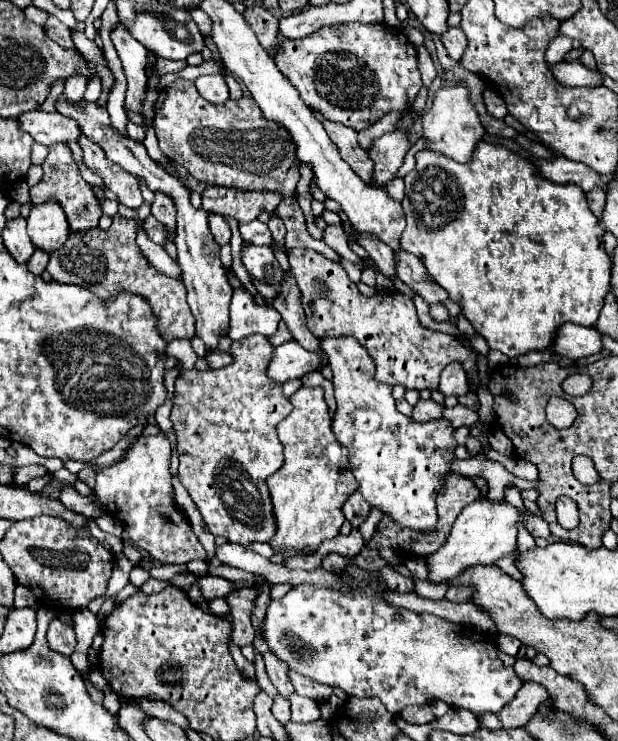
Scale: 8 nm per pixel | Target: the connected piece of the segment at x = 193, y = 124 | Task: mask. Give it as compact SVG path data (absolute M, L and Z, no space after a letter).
M184 78L168 84L164 92L166 100L152 122L162 154L174 164L184 166L190 176L210 186L236 188L240 192L269 190L284 194L276 208L276 216L286 226L286 250L298 246L314 250L318 240L308 234L304 214L294 198L300 180L300 160L296 158L296 144L292 142L290 132L282 124L266 120L250 96L210 104L200 98L194 82Z

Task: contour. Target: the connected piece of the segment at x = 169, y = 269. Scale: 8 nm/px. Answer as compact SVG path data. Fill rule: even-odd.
M142 222L140 224L140 234L138 234L138 246L142 250L142 254L148 258L148 262L152 262L152 266L156 266L160 272L172 276L172 278L180 278L180 268L176 266L176 262L168 256L168 252L164 250L164 246L154 244L148 236L144 236L142 230Z

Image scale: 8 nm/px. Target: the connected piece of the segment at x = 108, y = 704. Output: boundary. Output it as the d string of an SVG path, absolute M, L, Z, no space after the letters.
M106 686L103 690L105 700L103 706L115 717L118 717L118 712L121 708L117 701L117 695L112 691L110 686Z

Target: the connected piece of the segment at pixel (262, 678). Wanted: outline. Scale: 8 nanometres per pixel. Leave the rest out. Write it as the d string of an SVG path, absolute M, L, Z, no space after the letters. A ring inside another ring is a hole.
M255 649L255 670L256 670L256 678L258 685L262 690L264 690L272 699L278 694L277 689L271 683L270 678L268 677L265 669L265 665L263 662L262 655Z

